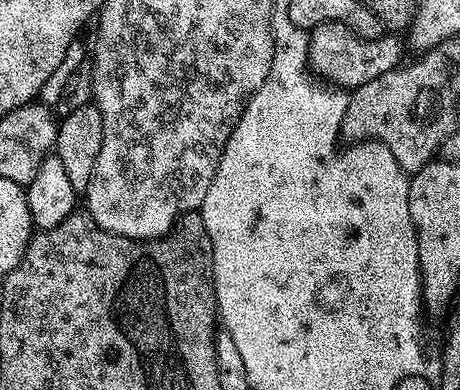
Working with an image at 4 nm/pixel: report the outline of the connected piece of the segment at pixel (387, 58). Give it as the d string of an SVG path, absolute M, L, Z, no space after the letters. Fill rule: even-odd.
M317 23L317 27L309 31L306 64L316 78L324 77L319 79L328 86L350 91L369 83L369 79L377 79L377 75L385 75L385 71L400 68L403 45L395 37L398 36L384 35L377 39L365 39L345 27L345 23Z

